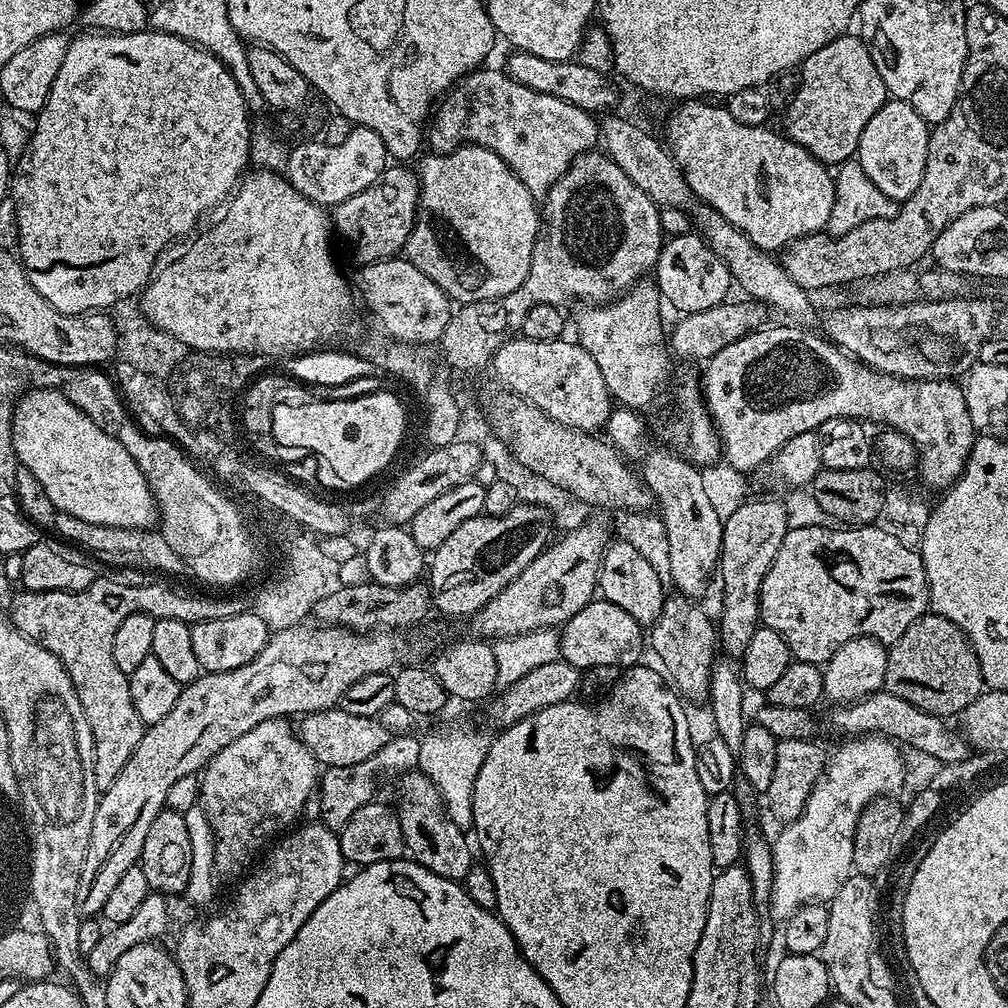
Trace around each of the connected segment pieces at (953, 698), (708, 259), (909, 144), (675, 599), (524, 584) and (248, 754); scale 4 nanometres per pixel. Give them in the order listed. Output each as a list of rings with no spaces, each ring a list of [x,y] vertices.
[[[935,614],[919,616],[888,648],[884,688],[941,718],[955,717],[977,700],[986,685],[972,644],[957,624]]]
[[[699,234],[686,236],[674,236],[665,239],[664,247],[658,254],[658,262],[654,269],[654,283],[663,299],[668,300],[677,308],[677,313],[687,314],[689,312],[701,312],[710,310],[710,306],[718,306],[729,299],[728,291],[733,291],[734,281],[730,270],[726,270],[726,262],[714,254],[711,244]]]
[[[889,98],[878,114],[866,122],[856,147],[855,159],[862,170],[866,170],[870,182],[874,182],[874,186],[878,186],[886,198],[903,202],[910,198],[910,194],[914,194],[914,190],[918,190],[918,186],[922,186],[929,135],[930,126],[918,114],[918,110],[914,110],[914,106]]]
[[[665,595],[662,610],[656,621],[650,625],[650,652],[660,659],[659,667],[663,675],[685,701],[704,702],[708,699],[710,674],[714,663],[712,651],[717,651],[718,648],[718,628],[713,617],[711,620],[696,604],[699,603],[691,596]]]
[[[596,518],[588,519],[577,529],[565,531],[557,544],[549,543],[540,555],[514,578],[482,610],[475,612],[470,624],[477,637],[499,638],[539,628],[559,629],[582,606],[589,604],[597,595],[600,583],[600,559],[610,543],[608,528],[599,524]]]
[[[277,718],[246,730],[242,738],[234,738],[230,746],[218,750],[218,754],[214,754],[212,761],[202,770],[199,777],[199,806],[203,808],[213,830],[213,838],[216,840],[213,862],[215,871],[220,876],[243,877],[246,869],[253,863],[251,860],[256,855],[257,859],[277,837],[287,833],[297,823],[295,820],[299,816],[305,815],[305,804],[313,799],[317,791],[322,773],[321,765],[316,763],[314,754],[310,754],[297,733],[288,729],[288,724],[287,719]]]

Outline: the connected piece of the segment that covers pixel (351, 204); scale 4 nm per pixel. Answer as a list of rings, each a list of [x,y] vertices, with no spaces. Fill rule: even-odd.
[[[388,166],[377,183],[334,208],[334,228],[339,235],[341,232],[348,236],[349,242],[356,247],[361,265],[372,264],[375,260],[395,257],[403,249],[410,238],[419,205],[420,182],[417,173],[413,169],[411,172],[408,166]]]

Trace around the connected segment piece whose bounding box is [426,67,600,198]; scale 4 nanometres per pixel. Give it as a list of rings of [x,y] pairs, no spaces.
[[[485,67],[468,73],[435,105],[434,115],[426,128],[426,144],[433,153],[452,152],[466,144],[477,144],[502,158],[506,166],[537,198],[547,197],[549,190],[568,171],[568,167],[584,152],[591,152],[600,140],[600,125],[597,117],[591,112],[582,110],[570,102],[562,102],[562,98],[550,98],[550,94],[542,94],[530,90],[530,86],[522,86],[522,82],[514,82],[507,71]]]

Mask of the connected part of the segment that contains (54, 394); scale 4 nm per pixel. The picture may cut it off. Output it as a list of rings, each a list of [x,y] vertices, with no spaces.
[[[59,387],[33,388],[17,399],[13,414],[13,442],[20,466],[26,467],[38,478],[57,513],[111,528],[148,530],[157,523],[158,509],[156,499],[152,497],[152,488],[138,462],[134,462],[126,446],[122,446],[119,435],[98,426],[89,416],[82,414],[82,410],[78,410],[78,406],[74,406],[74,402],[70,402]]]

